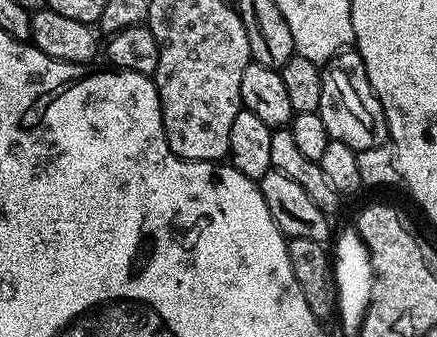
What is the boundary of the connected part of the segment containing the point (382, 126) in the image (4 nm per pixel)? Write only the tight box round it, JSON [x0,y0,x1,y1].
[317,50,389,153]

